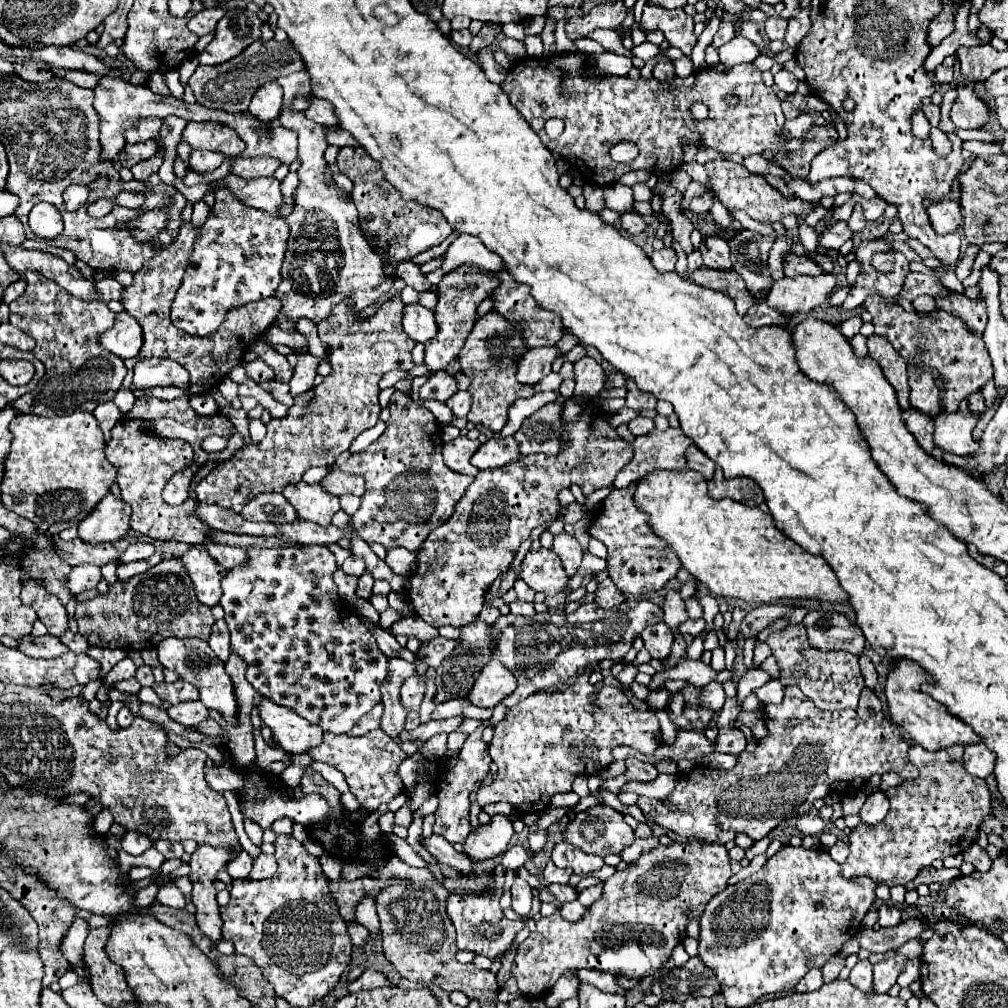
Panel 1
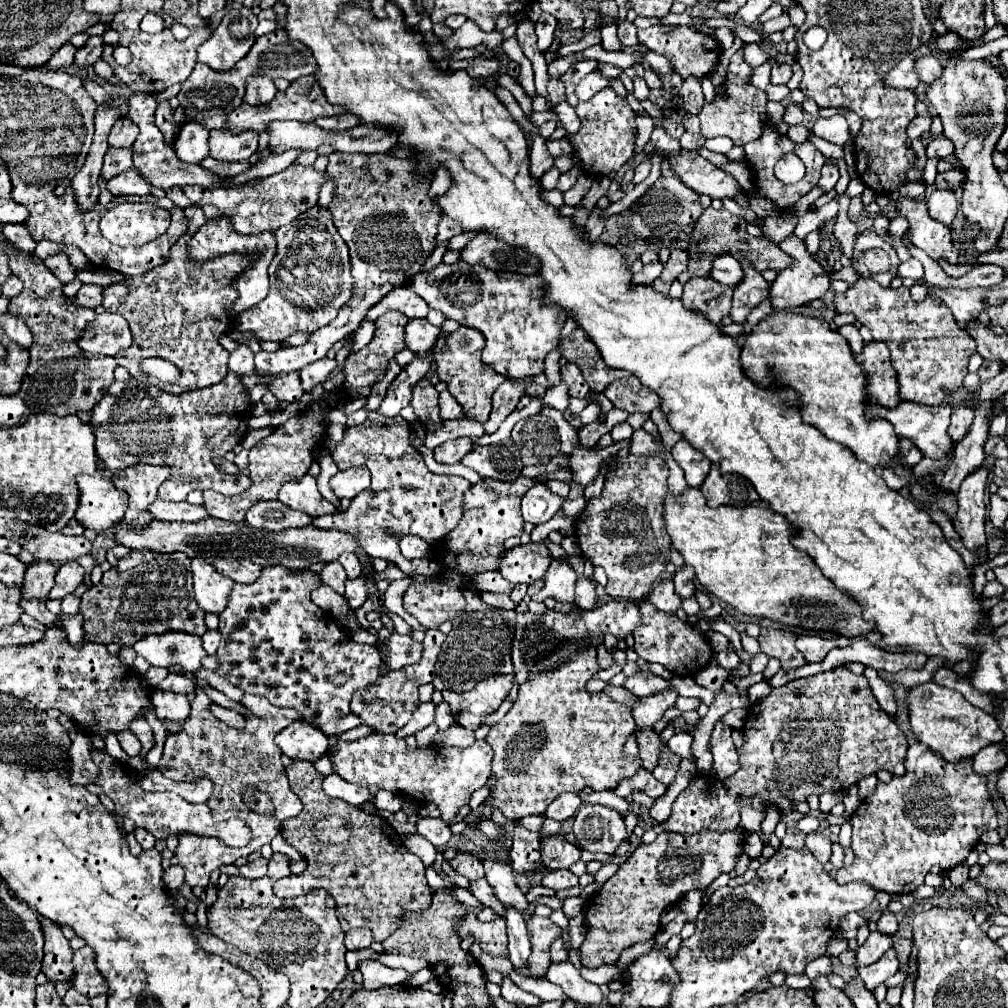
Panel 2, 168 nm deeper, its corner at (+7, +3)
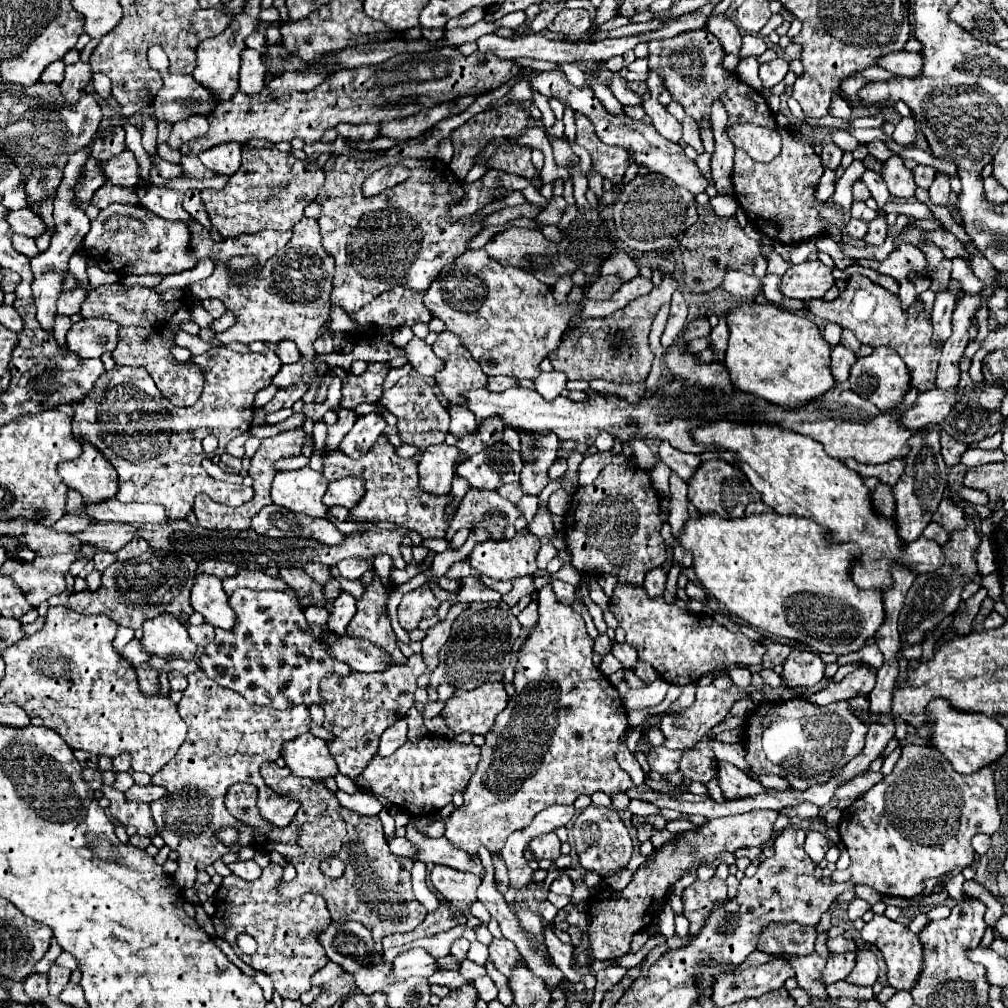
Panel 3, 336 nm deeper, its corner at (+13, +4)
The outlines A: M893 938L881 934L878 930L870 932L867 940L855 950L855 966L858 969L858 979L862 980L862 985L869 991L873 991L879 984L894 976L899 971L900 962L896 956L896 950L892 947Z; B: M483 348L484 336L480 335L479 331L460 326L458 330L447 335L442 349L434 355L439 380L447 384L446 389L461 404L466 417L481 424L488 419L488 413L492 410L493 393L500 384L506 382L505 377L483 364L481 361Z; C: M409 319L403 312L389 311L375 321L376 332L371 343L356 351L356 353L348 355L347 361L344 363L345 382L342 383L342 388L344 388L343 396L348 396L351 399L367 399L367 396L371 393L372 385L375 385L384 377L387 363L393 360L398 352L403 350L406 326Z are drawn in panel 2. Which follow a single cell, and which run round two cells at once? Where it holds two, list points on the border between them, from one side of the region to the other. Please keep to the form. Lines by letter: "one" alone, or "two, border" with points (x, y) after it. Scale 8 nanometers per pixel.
A: two, border (892, 947), (889, 947), (869, 965), (861, 966), (858, 969)
B: one
C: one

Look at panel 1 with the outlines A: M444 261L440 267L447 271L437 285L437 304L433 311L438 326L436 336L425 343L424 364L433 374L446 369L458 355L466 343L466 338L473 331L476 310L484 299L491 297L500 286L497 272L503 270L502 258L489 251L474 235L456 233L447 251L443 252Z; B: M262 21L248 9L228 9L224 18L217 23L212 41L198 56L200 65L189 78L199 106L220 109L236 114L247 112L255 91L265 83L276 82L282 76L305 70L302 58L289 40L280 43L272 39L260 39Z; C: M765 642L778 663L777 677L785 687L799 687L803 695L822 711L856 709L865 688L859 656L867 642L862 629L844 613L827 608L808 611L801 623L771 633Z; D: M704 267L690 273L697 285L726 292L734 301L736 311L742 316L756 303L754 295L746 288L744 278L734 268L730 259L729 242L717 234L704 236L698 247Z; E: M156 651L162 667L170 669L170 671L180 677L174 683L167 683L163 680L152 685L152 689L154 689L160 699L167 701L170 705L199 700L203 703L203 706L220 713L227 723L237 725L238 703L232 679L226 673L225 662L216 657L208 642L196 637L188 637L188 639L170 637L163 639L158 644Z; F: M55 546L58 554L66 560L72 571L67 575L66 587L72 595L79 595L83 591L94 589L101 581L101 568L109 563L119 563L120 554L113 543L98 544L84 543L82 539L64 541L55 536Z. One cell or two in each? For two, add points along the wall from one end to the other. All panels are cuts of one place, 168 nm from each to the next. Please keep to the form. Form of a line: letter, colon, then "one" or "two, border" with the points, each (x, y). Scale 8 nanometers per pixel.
A: two, border (447, 272), (462, 263), (472, 263), (483, 269), (492, 270), (495, 273)
B: two, border (259, 39), (254, 40), (240, 54), (228, 60), (213, 65), (200, 64)
C: two, border (801, 622), (806, 629), (807, 639), (812, 645), (823, 649), (847, 650), (858, 656)
D: two, border (704, 266), (718, 268), (732, 268)
E: two, border (180, 679), (189, 682), (197, 690), (199, 699)
F: two, border (73, 566), (91, 563), (100, 568)

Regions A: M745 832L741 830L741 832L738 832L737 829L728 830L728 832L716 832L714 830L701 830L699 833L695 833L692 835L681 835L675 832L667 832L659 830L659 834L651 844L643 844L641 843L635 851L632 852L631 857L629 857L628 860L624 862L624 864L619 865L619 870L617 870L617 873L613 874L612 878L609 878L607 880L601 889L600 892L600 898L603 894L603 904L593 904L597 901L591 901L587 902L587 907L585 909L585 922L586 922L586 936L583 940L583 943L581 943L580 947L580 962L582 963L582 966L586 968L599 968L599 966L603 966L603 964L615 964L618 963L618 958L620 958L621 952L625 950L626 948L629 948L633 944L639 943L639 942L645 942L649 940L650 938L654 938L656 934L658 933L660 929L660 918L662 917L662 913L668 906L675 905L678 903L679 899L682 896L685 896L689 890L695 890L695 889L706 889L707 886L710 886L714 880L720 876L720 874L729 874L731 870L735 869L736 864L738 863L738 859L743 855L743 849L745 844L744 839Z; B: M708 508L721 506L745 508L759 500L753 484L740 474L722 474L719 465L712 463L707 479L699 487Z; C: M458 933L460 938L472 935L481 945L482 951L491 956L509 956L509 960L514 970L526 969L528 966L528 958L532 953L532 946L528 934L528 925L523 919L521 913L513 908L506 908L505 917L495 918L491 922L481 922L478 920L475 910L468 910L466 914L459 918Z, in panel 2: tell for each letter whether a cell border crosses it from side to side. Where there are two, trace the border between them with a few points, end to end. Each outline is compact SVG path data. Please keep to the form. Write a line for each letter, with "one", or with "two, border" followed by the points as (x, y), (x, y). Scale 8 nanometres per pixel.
A: one
B: one
C: two, border (504, 917), (507, 936), (508, 955)

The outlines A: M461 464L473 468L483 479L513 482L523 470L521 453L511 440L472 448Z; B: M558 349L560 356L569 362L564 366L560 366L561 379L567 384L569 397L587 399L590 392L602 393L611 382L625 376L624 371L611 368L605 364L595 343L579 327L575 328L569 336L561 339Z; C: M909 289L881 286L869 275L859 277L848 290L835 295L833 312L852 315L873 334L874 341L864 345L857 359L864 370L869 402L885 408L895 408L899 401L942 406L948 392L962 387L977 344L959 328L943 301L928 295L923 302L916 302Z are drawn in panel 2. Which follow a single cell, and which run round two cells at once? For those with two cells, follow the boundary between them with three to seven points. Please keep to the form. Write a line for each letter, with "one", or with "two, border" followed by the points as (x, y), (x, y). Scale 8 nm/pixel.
A: one
B: two, border (569, 363), (573, 362), (575, 364), (590, 391)
C: two, border (874, 341), (882, 341), (889, 350), (889, 358), (896, 372), (898, 393), (901, 400)

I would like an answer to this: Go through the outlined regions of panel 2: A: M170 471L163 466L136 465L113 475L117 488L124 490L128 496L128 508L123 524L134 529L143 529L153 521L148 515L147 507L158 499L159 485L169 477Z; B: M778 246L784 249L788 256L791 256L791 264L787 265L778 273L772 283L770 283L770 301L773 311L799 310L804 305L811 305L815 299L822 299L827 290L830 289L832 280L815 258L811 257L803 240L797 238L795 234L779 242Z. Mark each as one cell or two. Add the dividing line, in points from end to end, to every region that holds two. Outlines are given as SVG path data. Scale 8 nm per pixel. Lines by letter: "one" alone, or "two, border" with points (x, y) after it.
A: one
B: one

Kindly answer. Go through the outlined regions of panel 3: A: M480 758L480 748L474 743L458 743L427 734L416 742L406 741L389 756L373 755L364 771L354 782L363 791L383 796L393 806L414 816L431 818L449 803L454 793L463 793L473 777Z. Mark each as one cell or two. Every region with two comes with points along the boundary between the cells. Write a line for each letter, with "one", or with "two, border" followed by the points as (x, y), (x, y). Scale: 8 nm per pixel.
A: one

